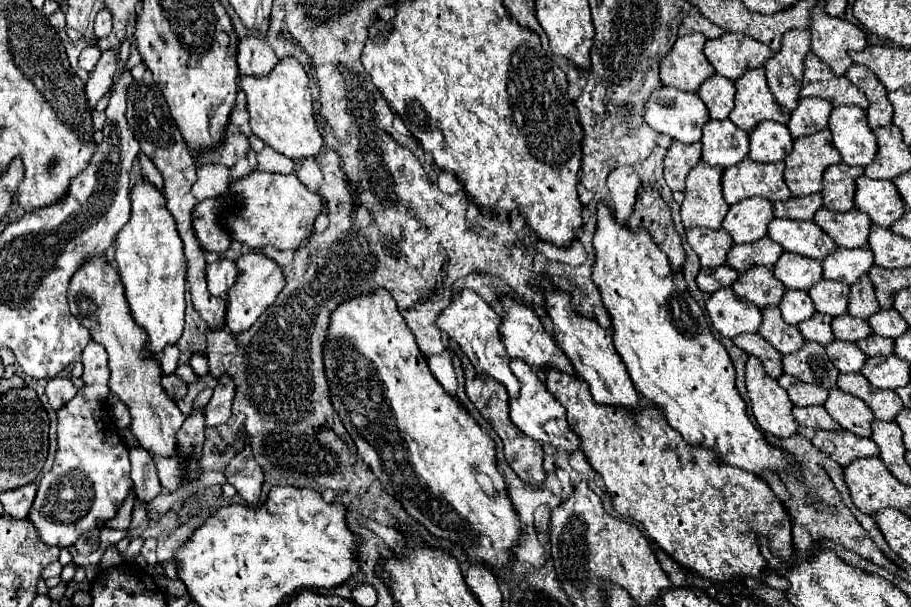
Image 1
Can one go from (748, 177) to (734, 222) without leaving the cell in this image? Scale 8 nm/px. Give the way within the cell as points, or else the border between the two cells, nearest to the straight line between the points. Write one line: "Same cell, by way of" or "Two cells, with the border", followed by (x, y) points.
Two cells, with the border (730, 205), (736, 204), (737, 202), (744, 200), (745, 198), (752, 198), (755, 196), (765, 198), (765, 200), (770, 200), (773, 203)

